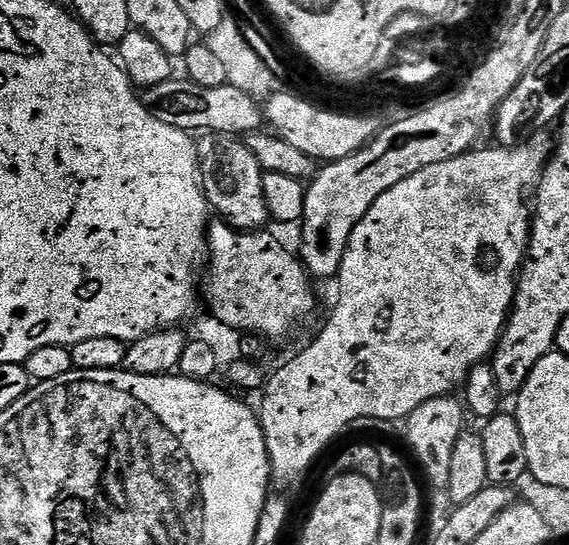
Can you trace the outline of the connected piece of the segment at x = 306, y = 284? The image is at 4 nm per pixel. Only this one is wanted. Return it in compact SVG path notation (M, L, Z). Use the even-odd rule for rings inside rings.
M223 222L209 223L207 276L208 304L212 307L213 318L228 328L237 328L240 334L255 334L268 342L288 340L291 336L298 335L311 322L312 315L316 312L313 281L303 263L293 249L291 252L278 237L271 236L268 230L242 232Z

